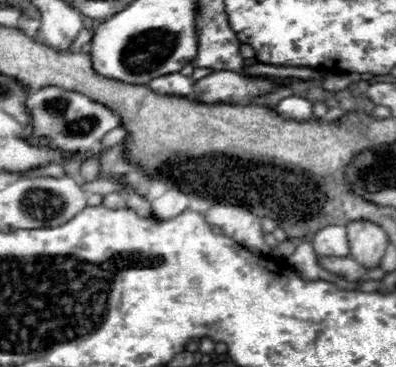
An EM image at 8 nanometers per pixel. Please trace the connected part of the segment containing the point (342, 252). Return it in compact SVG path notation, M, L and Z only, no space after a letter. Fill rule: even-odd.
M325 226L313 236L313 248L317 256L347 256L347 232L345 226Z

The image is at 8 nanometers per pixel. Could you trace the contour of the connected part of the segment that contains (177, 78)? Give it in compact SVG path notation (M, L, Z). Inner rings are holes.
M175 72L175 74L165 74L159 78L153 78L149 82L149 88L153 88L159 94L175 94L175 96L189 96L193 90L191 78Z

